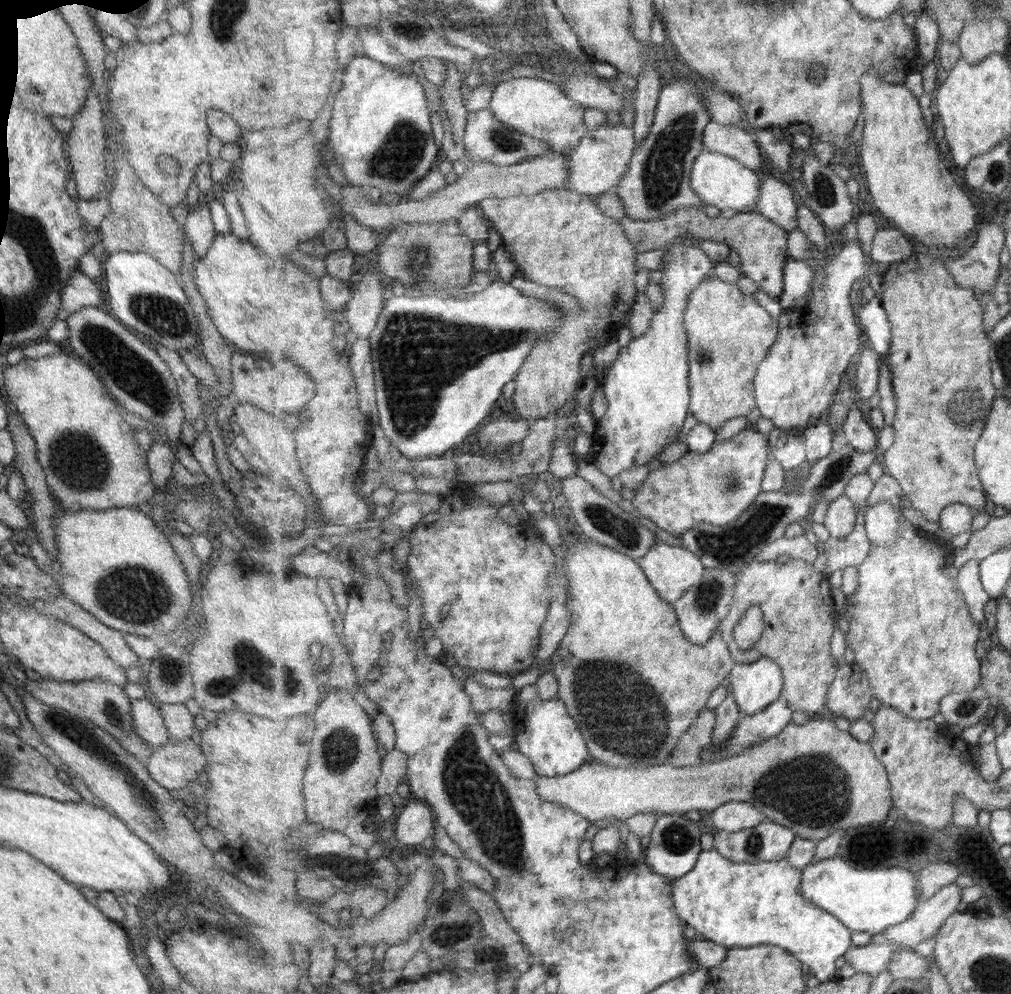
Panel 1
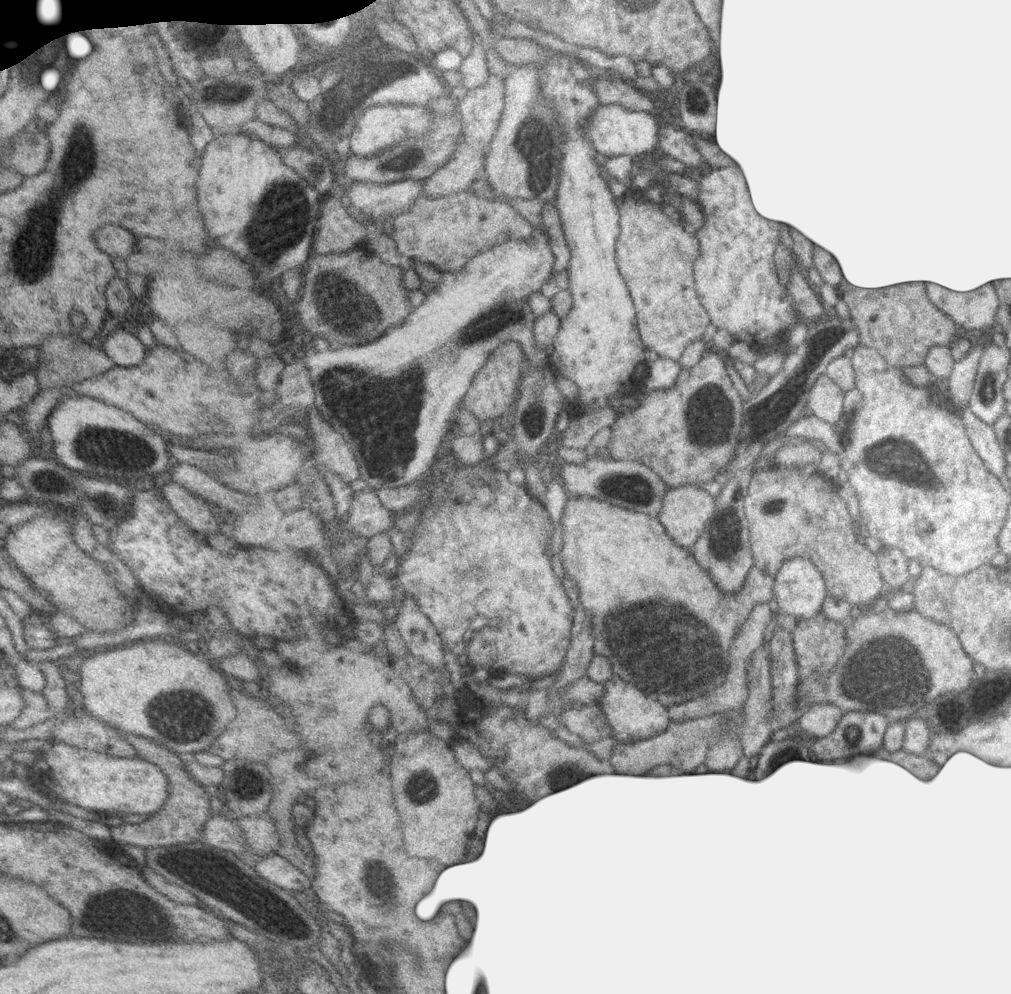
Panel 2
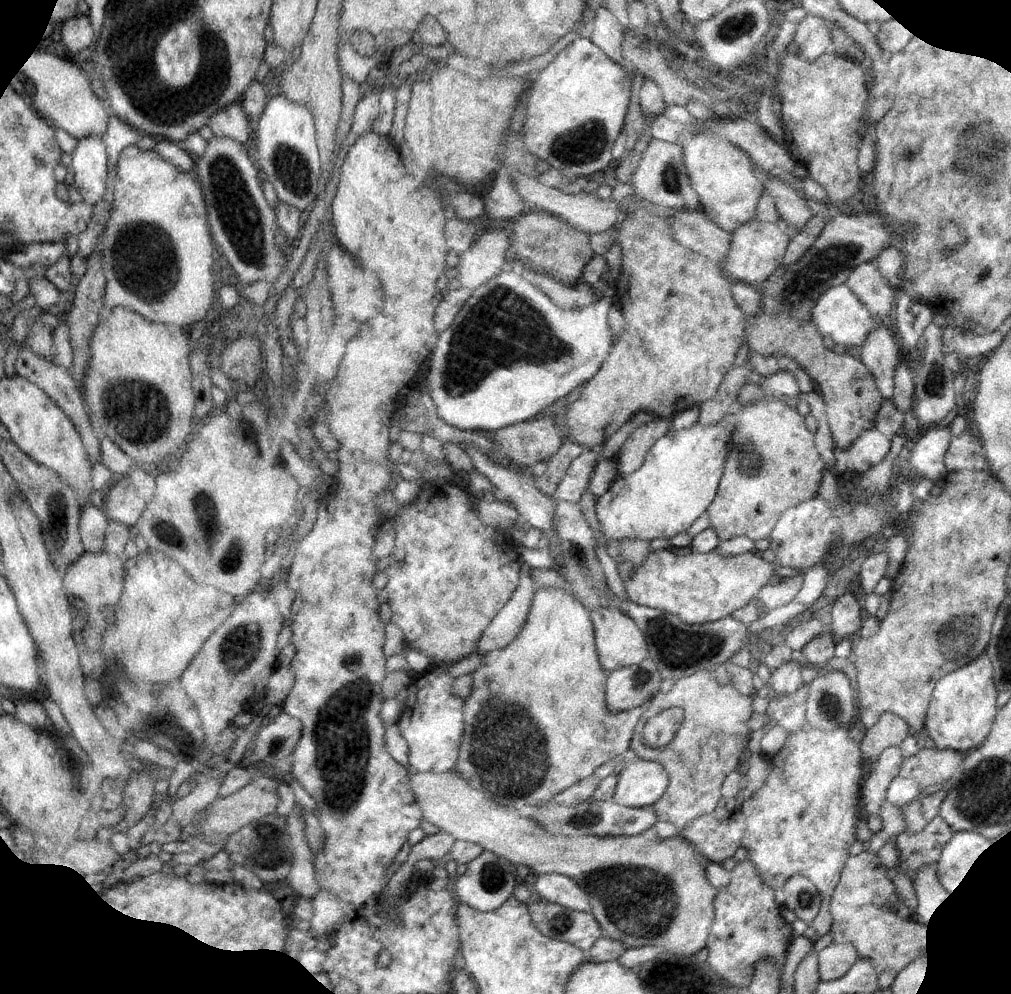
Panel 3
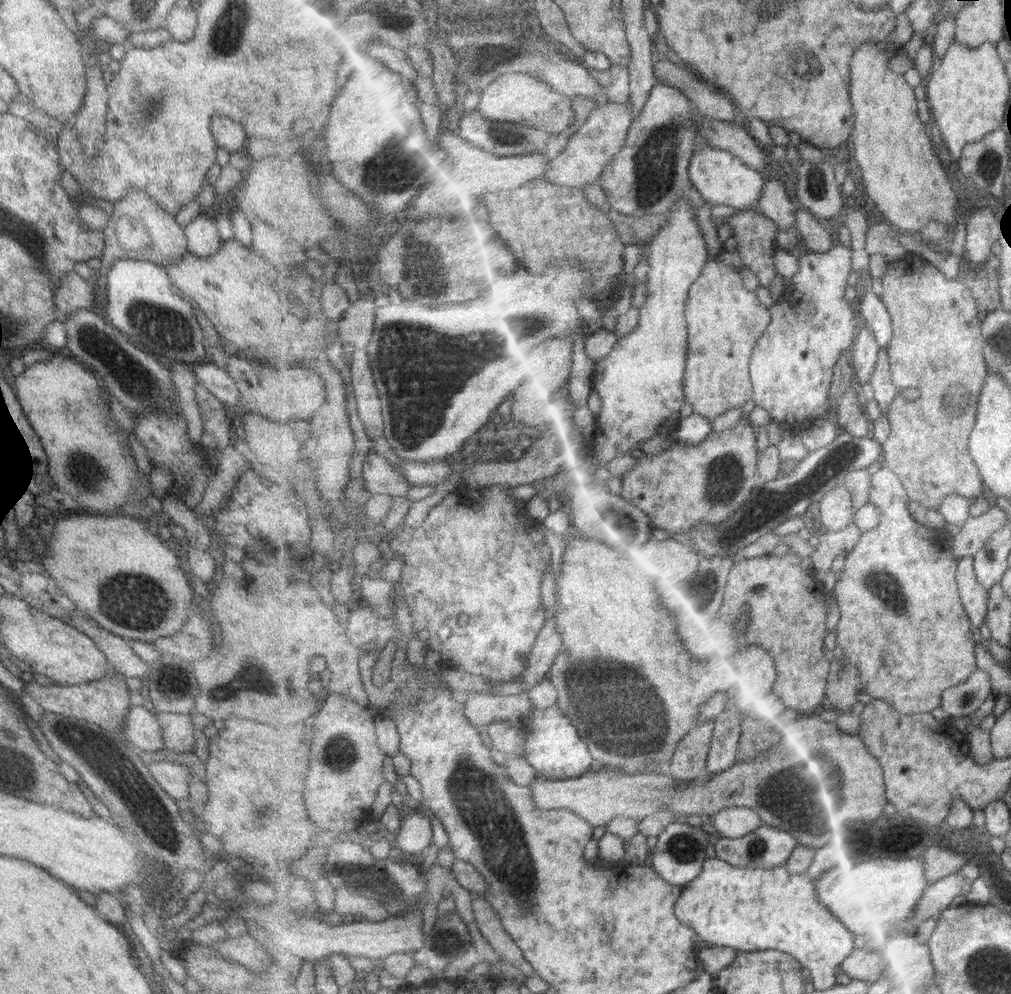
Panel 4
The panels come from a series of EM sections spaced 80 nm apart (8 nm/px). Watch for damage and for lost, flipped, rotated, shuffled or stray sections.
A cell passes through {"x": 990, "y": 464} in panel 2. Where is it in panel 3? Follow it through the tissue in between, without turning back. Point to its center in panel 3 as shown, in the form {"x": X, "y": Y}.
{"x": 876, "y": 792}

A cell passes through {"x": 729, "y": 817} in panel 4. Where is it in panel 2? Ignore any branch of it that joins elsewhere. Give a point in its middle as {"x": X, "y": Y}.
{"x": 821, "y": 720}

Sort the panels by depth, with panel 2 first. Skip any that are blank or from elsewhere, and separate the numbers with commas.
2, 4, 1, 3

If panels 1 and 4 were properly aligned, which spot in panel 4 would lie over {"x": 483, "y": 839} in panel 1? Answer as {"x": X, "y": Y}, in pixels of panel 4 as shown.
{"x": 487, "y": 846}

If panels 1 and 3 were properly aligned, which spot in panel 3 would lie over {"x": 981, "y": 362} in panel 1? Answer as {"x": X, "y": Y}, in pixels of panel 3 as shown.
{"x": 988, "y": 603}

